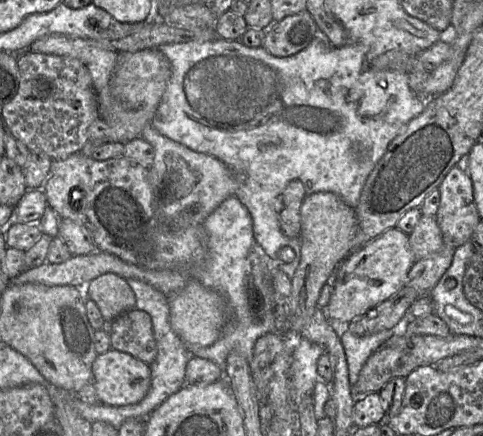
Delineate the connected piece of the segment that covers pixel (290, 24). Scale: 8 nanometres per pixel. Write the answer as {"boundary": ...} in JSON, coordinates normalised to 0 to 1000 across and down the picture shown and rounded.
{"boundary":[[[636,21],[567,48],[553,67],[545,110],[565,128],[594,131],[634,110],[660,73]]]}

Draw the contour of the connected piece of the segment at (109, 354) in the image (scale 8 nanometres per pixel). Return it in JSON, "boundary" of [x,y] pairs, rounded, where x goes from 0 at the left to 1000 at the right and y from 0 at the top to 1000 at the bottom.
{"boundary":[[[234,798],[217,810],[201,812],[190,835],[190,858],[190,876],[205,924],[226,931],[282,927],[304,906],[313,883],[313,844],[308,835]]]}

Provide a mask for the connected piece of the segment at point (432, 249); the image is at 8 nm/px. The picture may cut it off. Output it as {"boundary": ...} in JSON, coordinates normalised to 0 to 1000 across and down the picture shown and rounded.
{"boundary":[[[872,493],[847,544],[847,564],[861,596],[907,578],[919,564],[919,548],[901,495]]]}

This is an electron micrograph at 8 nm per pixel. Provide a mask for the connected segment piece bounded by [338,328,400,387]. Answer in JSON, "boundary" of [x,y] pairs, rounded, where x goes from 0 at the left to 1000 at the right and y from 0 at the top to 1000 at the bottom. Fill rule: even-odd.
{"boundary":[[[706,752],[700,768],[708,787],[720,842],[727,888],[739,876],[745,849],[762,821],[805,778],[820,768],[828,752],[795,757],[768,768],[743,771]]]}

